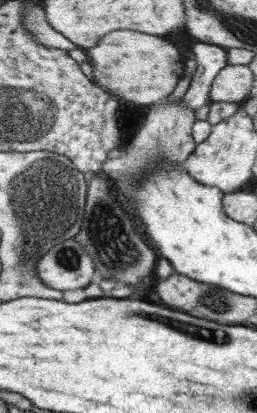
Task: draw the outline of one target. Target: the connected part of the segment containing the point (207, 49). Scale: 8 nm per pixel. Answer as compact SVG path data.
M197 41L191 46L191 54L196 62L187 91L182 96L185 106L193 112L204 104L210 104L208 93L215 75L227 64L226 49L213 43Z

